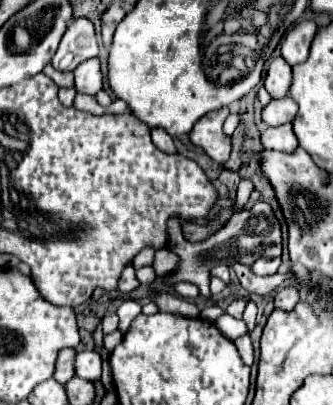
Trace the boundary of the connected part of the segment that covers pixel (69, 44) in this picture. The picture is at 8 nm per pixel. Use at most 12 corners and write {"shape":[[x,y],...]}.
{"shape":[[72,20],[52,58],[56,70],[74,70],[98,56],[94,26]]}

